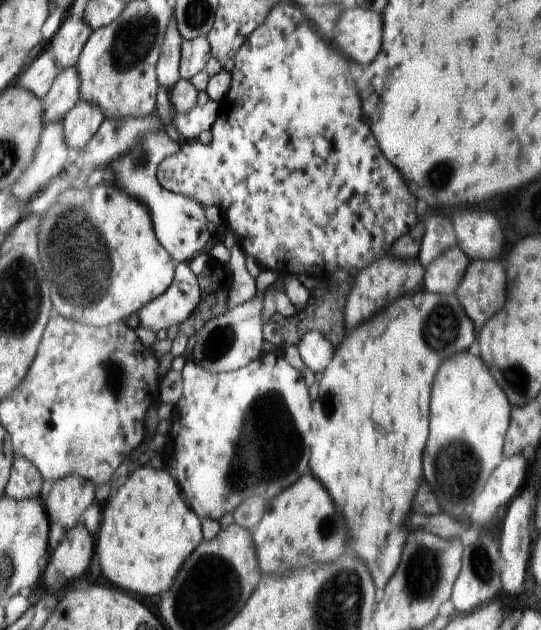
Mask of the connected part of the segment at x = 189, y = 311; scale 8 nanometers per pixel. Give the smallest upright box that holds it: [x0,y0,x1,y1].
[137,263,200,333]

